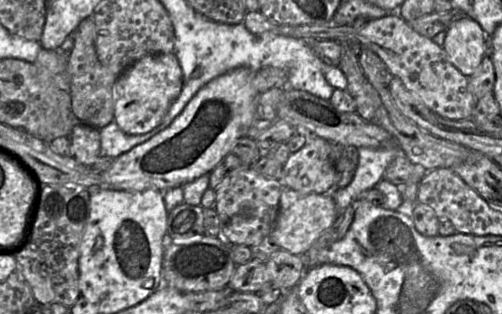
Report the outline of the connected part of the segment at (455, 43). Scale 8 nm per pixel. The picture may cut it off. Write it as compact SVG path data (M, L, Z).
M462 17L445 31L443 49L448 60L465 76L471 77L486 53L486 35L481 25Z

